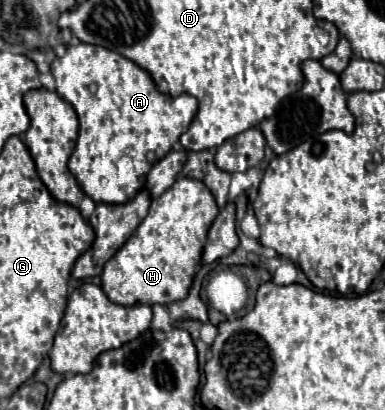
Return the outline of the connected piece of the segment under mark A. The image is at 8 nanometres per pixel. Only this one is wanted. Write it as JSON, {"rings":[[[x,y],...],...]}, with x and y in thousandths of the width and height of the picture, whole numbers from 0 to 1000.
{"rings":[[[210,102],[192,115],[177,115],[171,134],[156,144],[140,144],[130,163],[145,193],[151,232],[197,266],[203,295],[208,295],[203,344],[177,393],[182,417],[192,422],[213,466],[229,480],[239,480],[249,495],[338,490],[374,456],[379,427],[395,412],[395,402],[416,393],[416,383],[431,383],[447,354],[488,315],[488,305],[499,300],[509,280],[514,246],[483,227],[468,232],[462,241],[416,227],[400,207],[395,183],[379,168],[358,163],[348,149],[327,144],[322,134],[270,120],[260,110],[229,110]]]}

